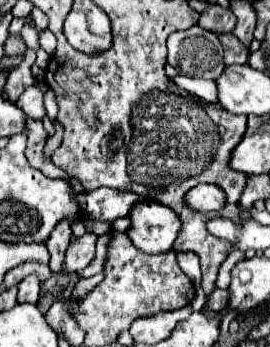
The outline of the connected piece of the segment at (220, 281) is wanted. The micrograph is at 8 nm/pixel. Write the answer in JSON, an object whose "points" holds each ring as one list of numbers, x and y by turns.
{"points":[[234,249,230,253,230,257,226,257,226,261,220,265,220,273,218,273,218,279,216,279,216,287,218,289,228,289,228,283,230,283,230,269,244,259,244,253,238,253,238,249]]}

